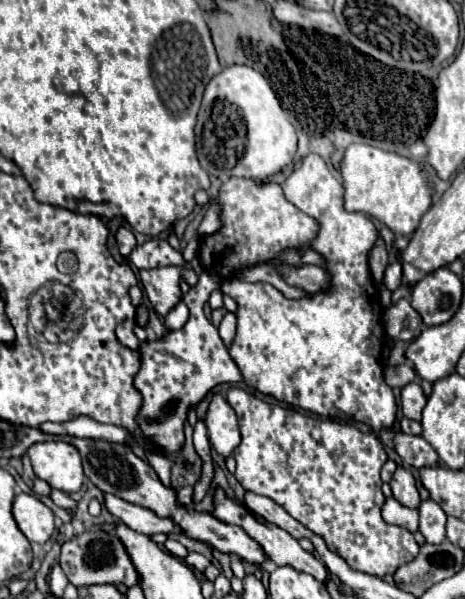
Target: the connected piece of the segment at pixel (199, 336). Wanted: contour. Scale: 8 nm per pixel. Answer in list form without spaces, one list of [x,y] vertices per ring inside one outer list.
[[[207,272],[199,276],[195,288],[191,288],[183,302],[189,306],[189,320],[177,332],[167,332],[163,340],[143,342],[139,350],[143,352],[143,364],[135,376],[135,388],[143,394],[143,406],[137,416],[137,424],[145,436],[144,450],[148,463],[165,486],[170,486],[171,460],[173,454],[181,451],[183,444],[183,422],[187,410],[197,406],[197,402],[221,382],[241,382],[243,374],[237,364],[231,360],[229,350],[225,348],[217,328],[205,318],[203,306],[213,290],[221,284],[215,284]]]

